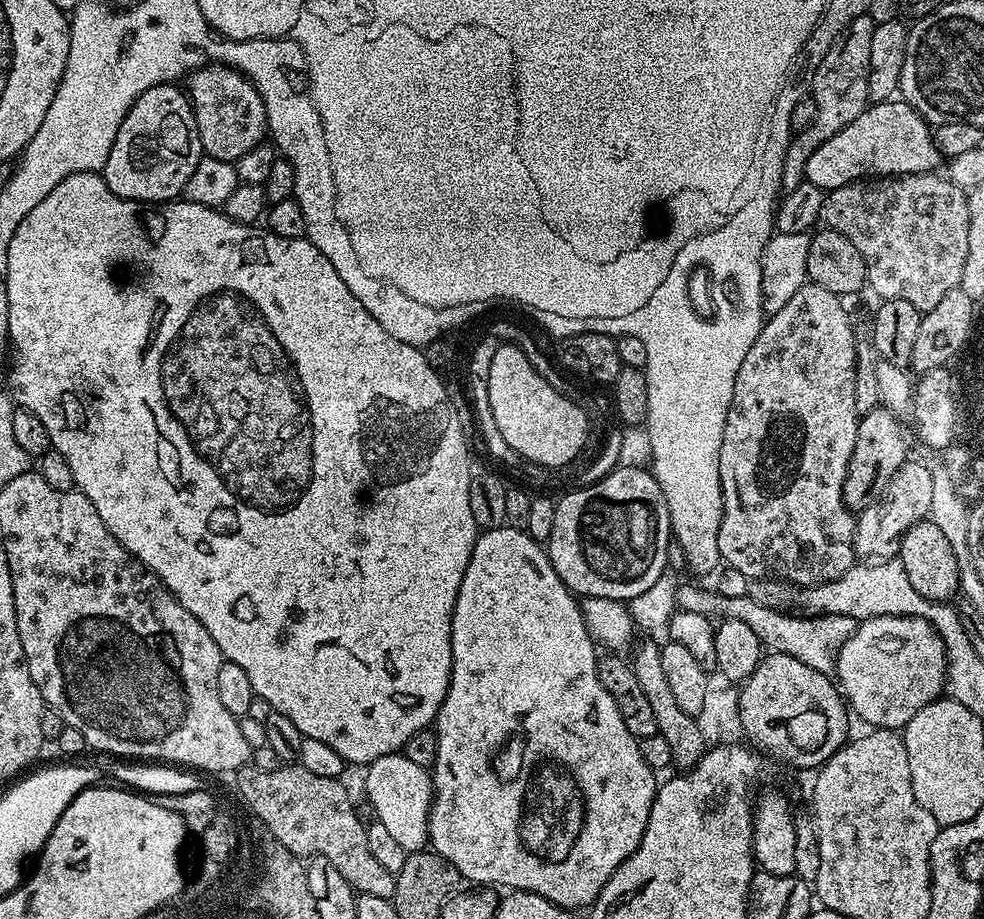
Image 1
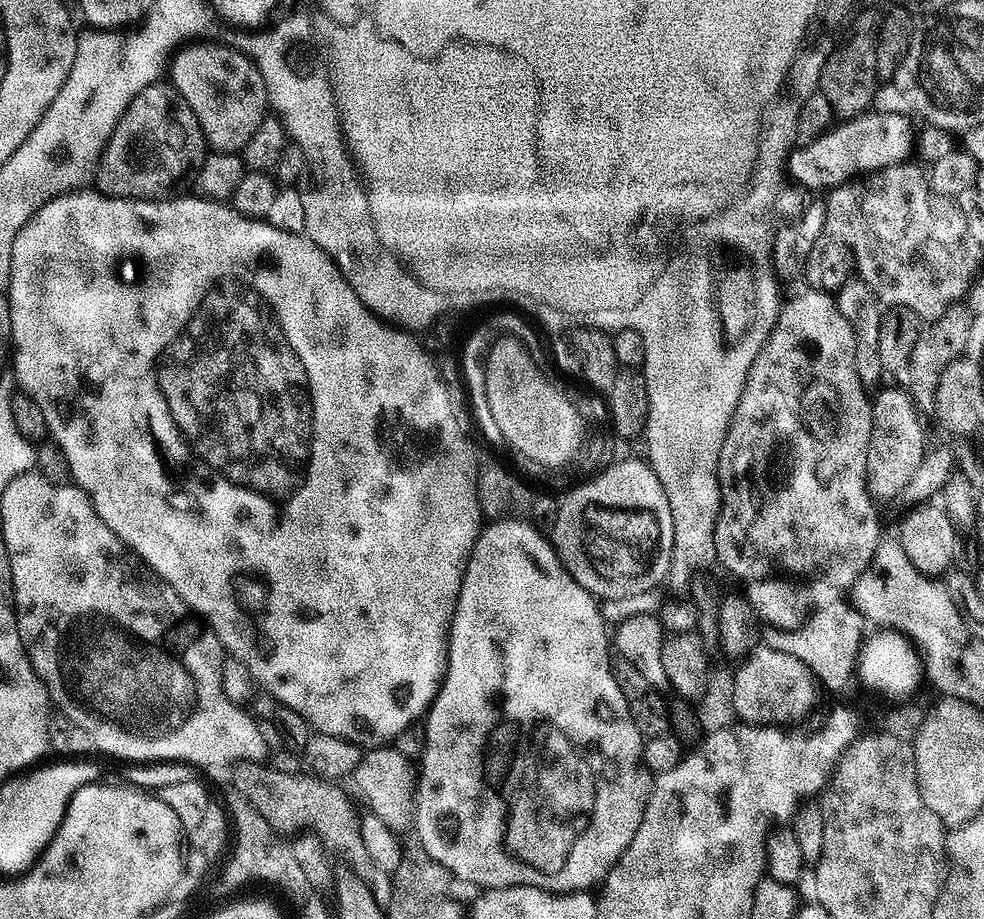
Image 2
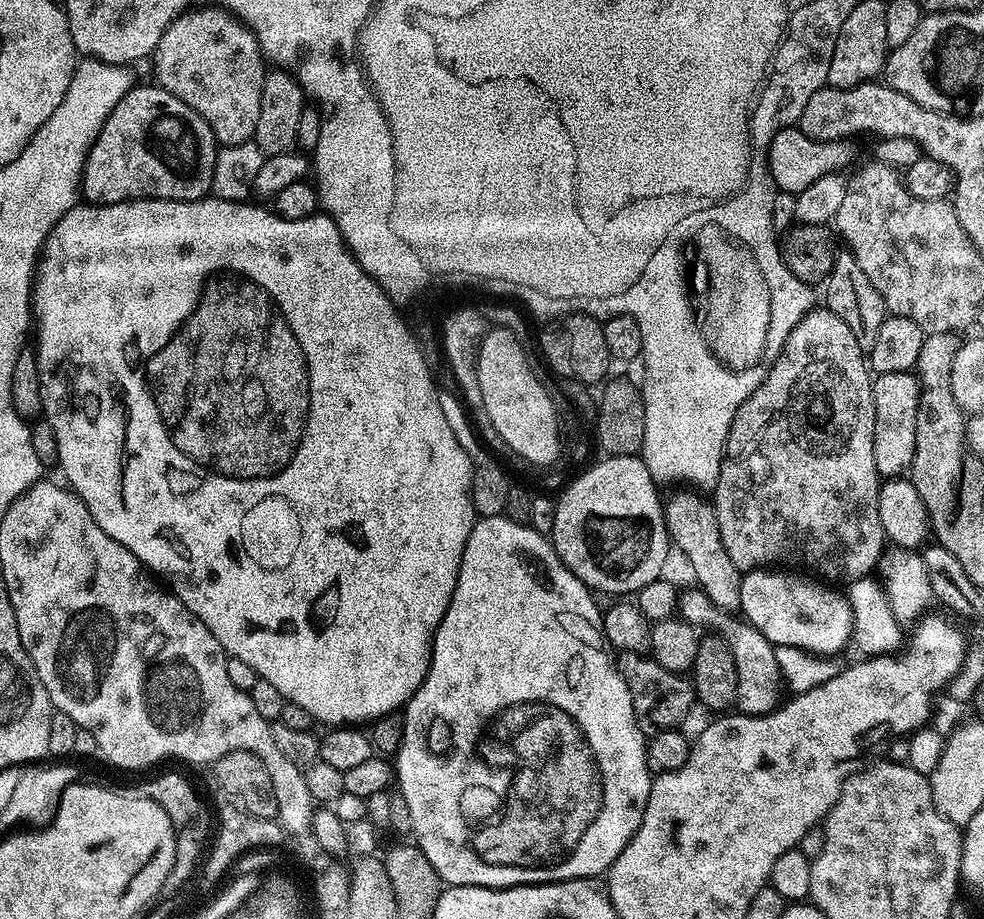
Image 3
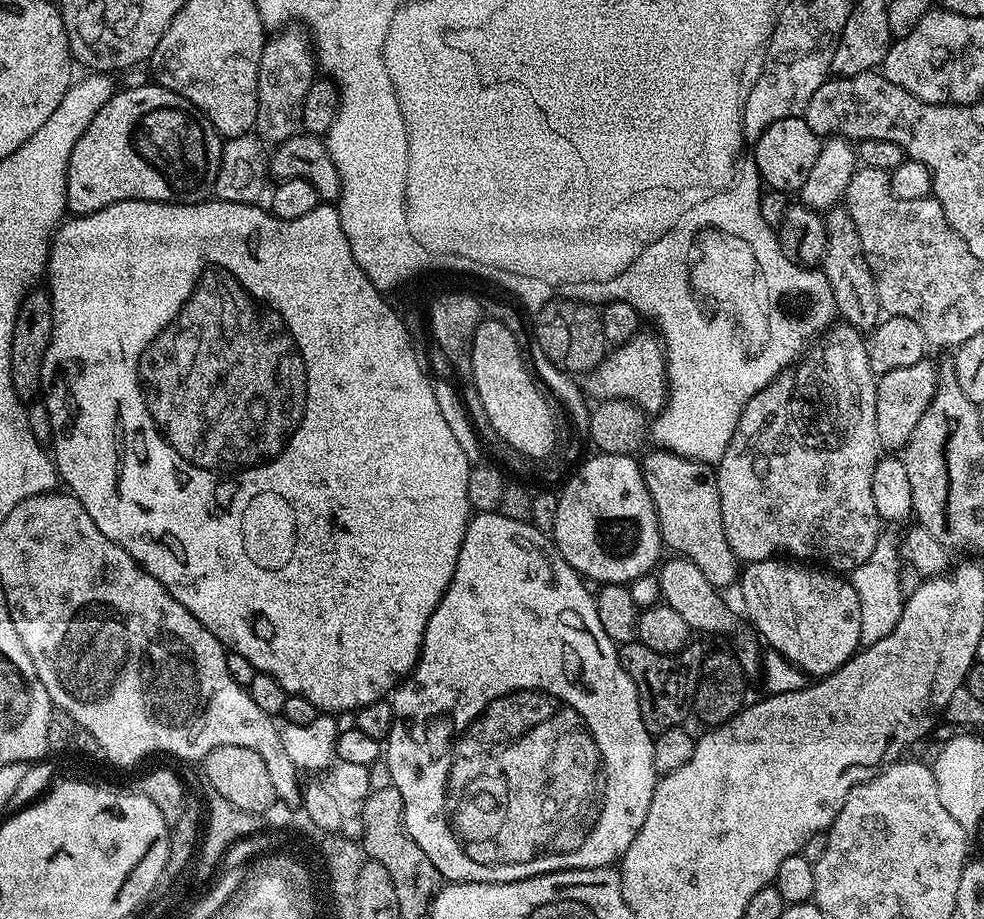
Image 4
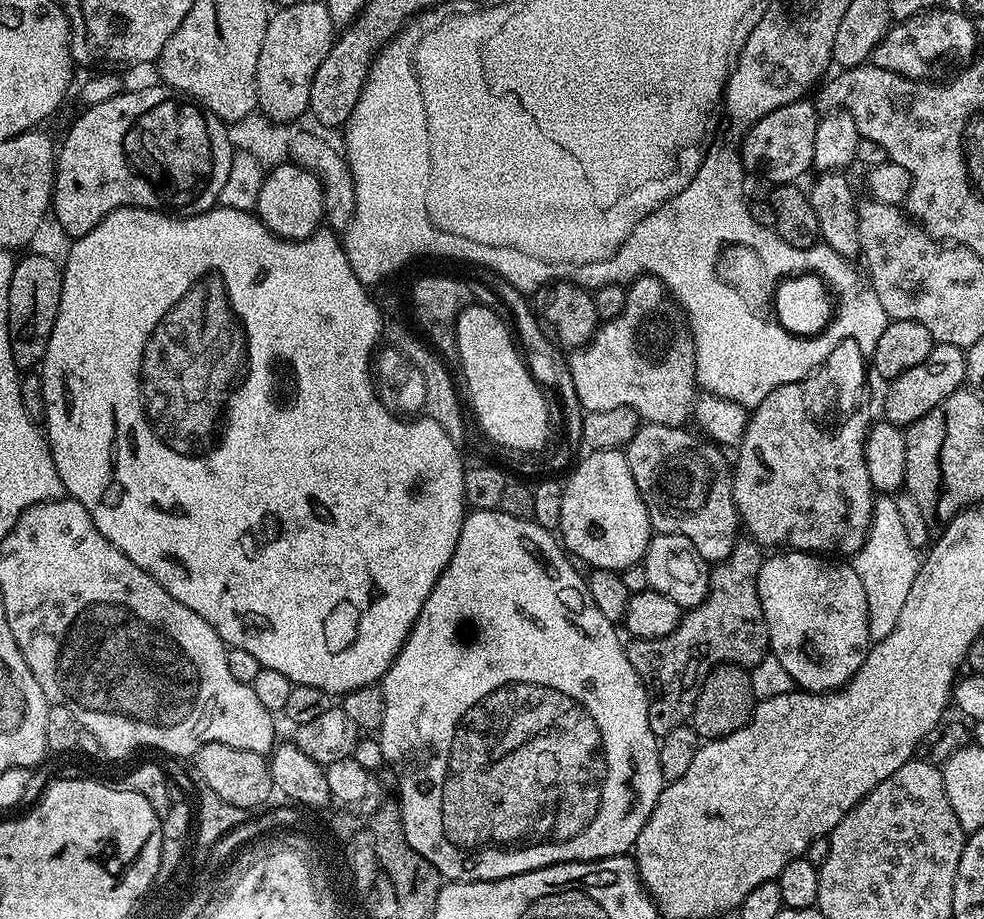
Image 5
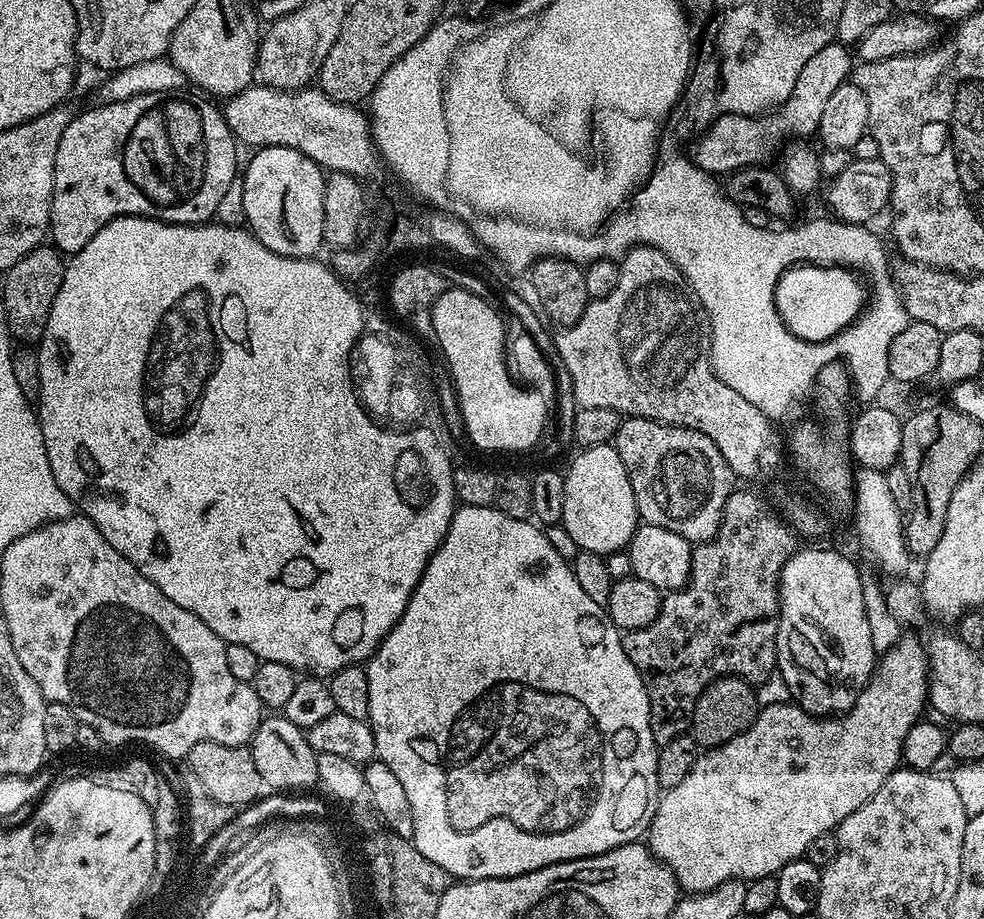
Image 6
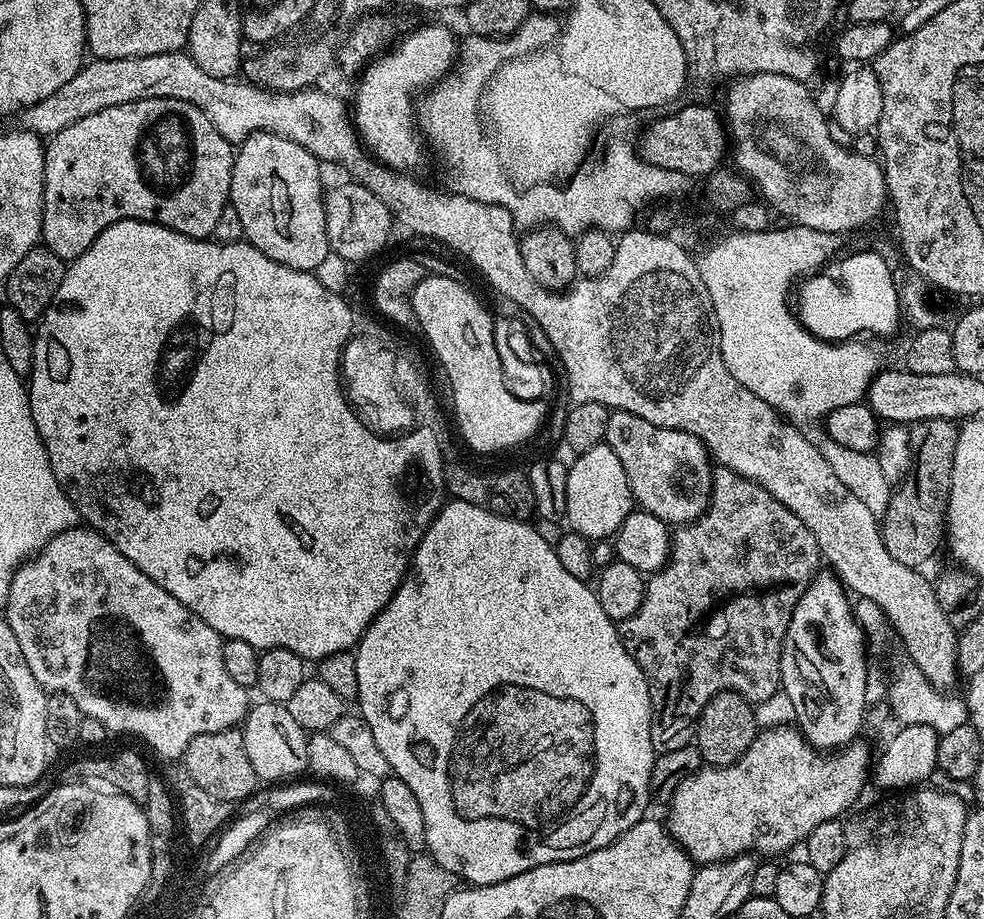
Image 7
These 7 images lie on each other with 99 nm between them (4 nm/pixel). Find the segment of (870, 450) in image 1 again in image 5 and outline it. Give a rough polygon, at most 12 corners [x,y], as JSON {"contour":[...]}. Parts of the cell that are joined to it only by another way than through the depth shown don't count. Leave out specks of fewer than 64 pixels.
{"contour":[[933,343],[898,374],[883,419],[907,426],[966,381],[965,349]]}

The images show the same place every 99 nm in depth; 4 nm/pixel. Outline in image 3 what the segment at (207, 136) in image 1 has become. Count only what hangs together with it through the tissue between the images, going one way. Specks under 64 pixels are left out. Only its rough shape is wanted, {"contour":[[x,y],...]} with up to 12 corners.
{"contour":[[218,6],[162,34],[155,83],[220,146],[255,137],[266,57]]}

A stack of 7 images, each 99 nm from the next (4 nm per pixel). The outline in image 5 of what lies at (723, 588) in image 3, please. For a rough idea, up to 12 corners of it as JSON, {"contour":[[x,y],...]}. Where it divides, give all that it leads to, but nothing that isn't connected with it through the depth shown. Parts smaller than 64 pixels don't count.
{"contour":[[645,423],[626,455],[657,533],[715,566],[738,542],[730,460]]}

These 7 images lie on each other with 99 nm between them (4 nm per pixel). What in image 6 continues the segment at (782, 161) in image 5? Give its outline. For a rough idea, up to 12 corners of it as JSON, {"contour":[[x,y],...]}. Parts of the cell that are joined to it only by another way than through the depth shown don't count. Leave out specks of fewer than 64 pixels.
{"contour":[[822,46],[771,114],[726,114],[696,137],[700,169],[764,166],[787,139],[815,137],[853,71]]}

